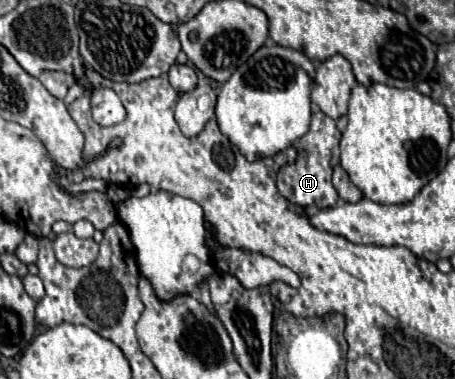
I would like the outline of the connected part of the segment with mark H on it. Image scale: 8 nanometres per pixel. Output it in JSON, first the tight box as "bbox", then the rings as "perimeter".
{"bbox":[276,112,340,210],"perimeter":[[[322,112],[312,114],[312,124],[306,136],[302,136],[294,146],[298,150],[298,158],[294,164],[286,164],[280,168],[276,184],[284,198],[298,206],[316,206],[320,210],[332,208],[338,202],[338,192],[332,186],[332,168],[340,162],[340,132],[336,122]]]}

